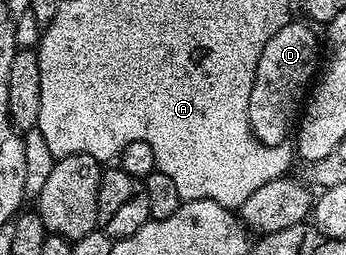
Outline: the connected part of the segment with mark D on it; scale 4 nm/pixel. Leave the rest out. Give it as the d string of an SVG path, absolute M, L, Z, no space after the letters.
M301 19L293 20L279 23L276 34L268 38L264 54L260 54L260 62L254 71L254 85L248 102L248 118L255 138L271 146L287 143L286 135L289 132L291 135L320 68L318 36L313 32L315 29Z

